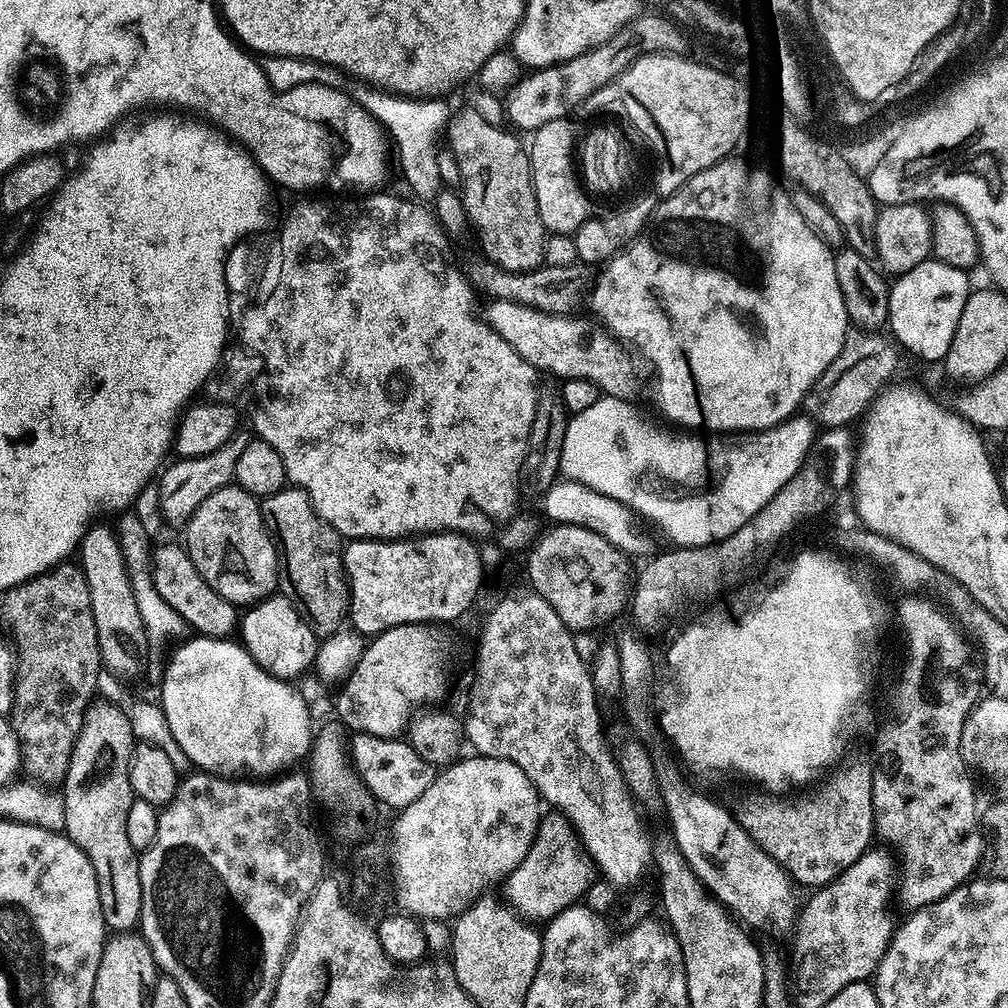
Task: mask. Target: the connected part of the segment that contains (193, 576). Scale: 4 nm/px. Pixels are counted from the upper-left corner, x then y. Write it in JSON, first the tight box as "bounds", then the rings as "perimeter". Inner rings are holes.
{"bounds":[150,543,238,640],"perimeter":[[[179,543],[164,544],[153,551],[150,556],[152,585],[158,594],[162,594],[162,602],[170,606],[182,617],[193,633],[208,636],[211,640],[222,640],[231,637],[238,628],[238,608],[226,598],[213,590],[206,580],[195,569],[191,558],[184,546]],[[237,613],[237,616],[236,616]]]}

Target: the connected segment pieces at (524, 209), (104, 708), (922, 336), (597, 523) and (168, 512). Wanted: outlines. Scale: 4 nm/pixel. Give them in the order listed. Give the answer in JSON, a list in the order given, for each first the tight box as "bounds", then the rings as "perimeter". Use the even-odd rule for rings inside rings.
[{"bounds":[446,108,546,272],"perimeter":[[[476,108],[453,111],[446,125],[447,151],[456,159],[460,171],[459,191],[462,193],[468,223],[476,230],[480,248],[485,257],[507,272],[529,272],[544,264],[544,241],[546,233],[538,218],[538,206],[532,189],[532,171],[528,165],[525,145],[519,144],[511,131],[503,132],[491,124]]]},{"bounds":[62,700,140,934],"perimeter":[[[108,700],[89,703],[83,709],[83,720],[68,755],[68,773],[62,781],[63,831],[90,862],[96,879],[99,919],[101,916],[116,934],[127,933],[140,922],[140,884],[134,878],[134,846],[126,837],[125,817],[116,816],[128,788],[128,758],[133,747],[129,713]]]},{"bounds":[887,258,970,361],"perimeter":[[[935,258],[926,259],[910,271],[899,273],[888,289],[890,310],[887,327],[892,328],[895,343],[901,349],[904,347],[906,351],[913,352],[920,360],[943,361],[970,293],[968,276],[965,269],[943,264]]]},{"bounds":[544,480,655,558],"perimeter":[[[565,480],[552,484],[544,496],[546,496],[544,510],[553,523],[582,526],[584,529],[592,530],[630,558],[642,555],[645,557],[655,551],[654,540],[644,528],[646,526],[638,521],[631,508],[616,499],[598,494],[597,491],[592,491],[581,483]]]},{"bounds":[159,434,246,529],"perimeter":[[[240,434],[233,436],[231,440],[227,440],[222,447],[210,454],[173,459],[173,464],[169,463],[159,473],[160,516],[170,527],[183,529],[204,499],[209,498],[210,494],[214,494],[220,487],[233,483],[238,454],[242,454],[246,443],[245,437],[242,436]]]}]

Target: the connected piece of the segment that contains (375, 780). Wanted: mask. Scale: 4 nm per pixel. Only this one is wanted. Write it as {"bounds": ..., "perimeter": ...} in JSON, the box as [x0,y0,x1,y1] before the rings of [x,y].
{"bounds":[350,732,438,810],"perimeter":[[[365,732],[355,733],[350,740],[350,759],[354,771],[368,787],[373,801],[385,804],[393,810],[404,809],[417,801],[430,784],[434,782],[438,770],[407,739],[394,736],[375,736]]]}

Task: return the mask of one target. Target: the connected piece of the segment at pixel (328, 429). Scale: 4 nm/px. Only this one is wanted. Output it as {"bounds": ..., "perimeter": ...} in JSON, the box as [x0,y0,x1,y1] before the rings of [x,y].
{"bounds":[240,194,538,541],"perimeter":[[[364,194],[336,205],[304,198],[285,218],[280,241],[264,264],[264,281],[260,284],[264,293],[245,310],[240,320],[240,340],[245,344],[241,345],[262,358],[267,379],[272,379],[280,395],[280,400],[270,401],[264,412],[253,414],[252,428],[256,431],[253,433],[278,450],[286,466],[287,483],[303,488],[312,503],[312,511],[349,541],[399,540],[437,532],[488,538],[518,512],[516,503],[520,500],[520,482],[522,484],[531,422],[534,421],[538,373],[512,349],[510,342],[503,340],[488,325],[487,319],[480,317],[479,320],[475,316],[471,283],[465,273],[463,276],[440,257],[442,232],[433,213],[423,203],[411,199],[376,195],[380,194]]]}

